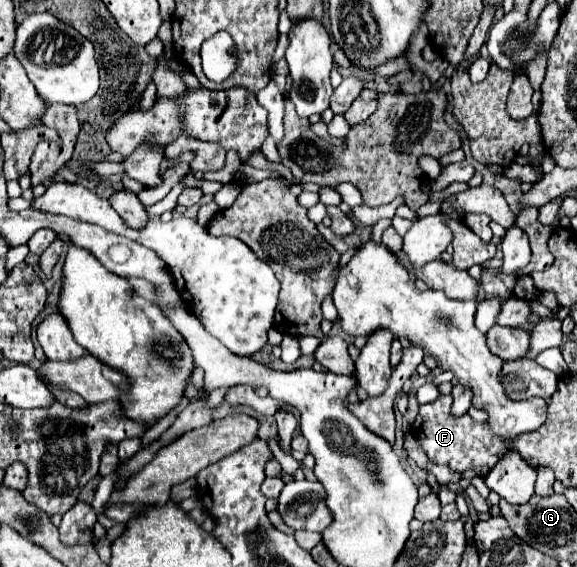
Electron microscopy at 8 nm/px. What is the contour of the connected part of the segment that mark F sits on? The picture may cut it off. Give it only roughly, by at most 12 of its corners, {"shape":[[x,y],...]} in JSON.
{"shape":[[451,395],[421,405],[413,429],[431,463],[485,475],[507,443]]}

